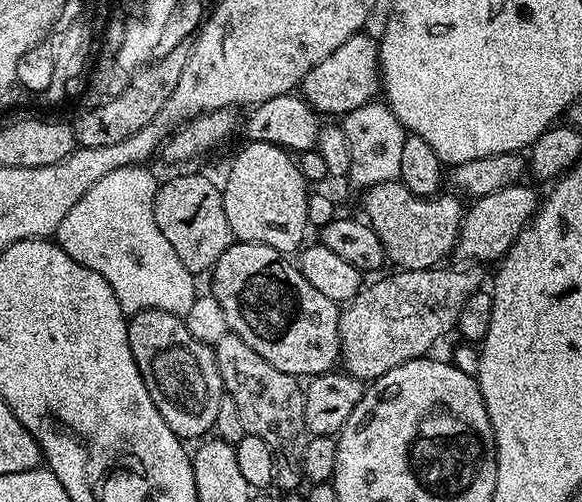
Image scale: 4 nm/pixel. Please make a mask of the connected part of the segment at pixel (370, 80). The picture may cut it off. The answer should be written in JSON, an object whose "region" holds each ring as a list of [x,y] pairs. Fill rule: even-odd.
{"region":[[[367,32],[355,33],[334,55],[326,55],[318,67],[314,67],[304,76],[302,96],[317,113],[337,113],[343,115],[358,107],[367,105],[381,92],[380,46],[377,38],[367,37]]]}

